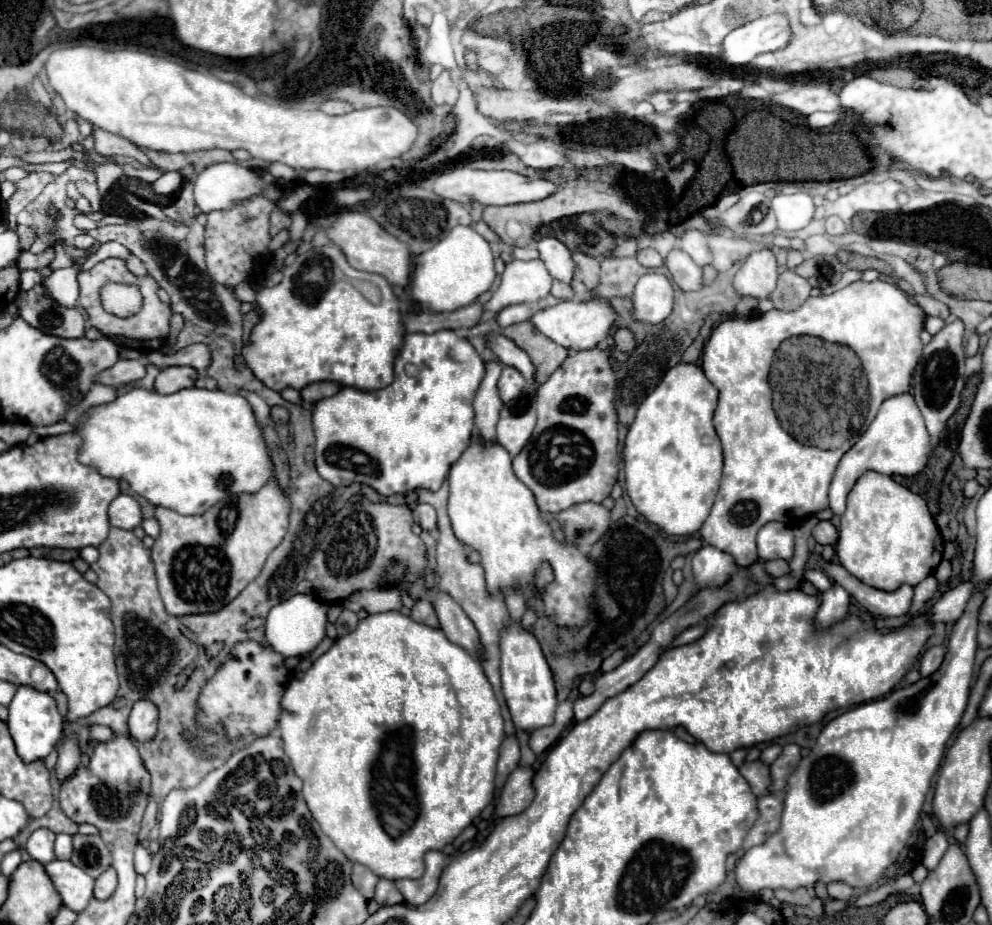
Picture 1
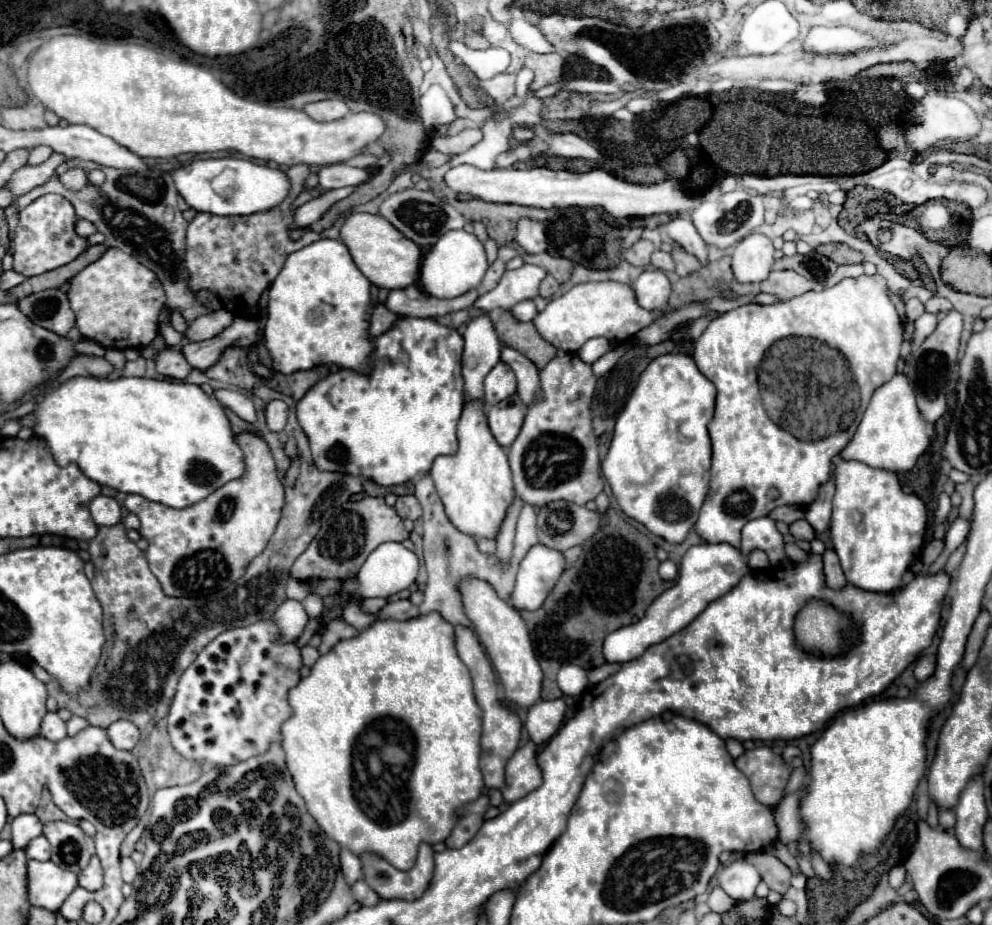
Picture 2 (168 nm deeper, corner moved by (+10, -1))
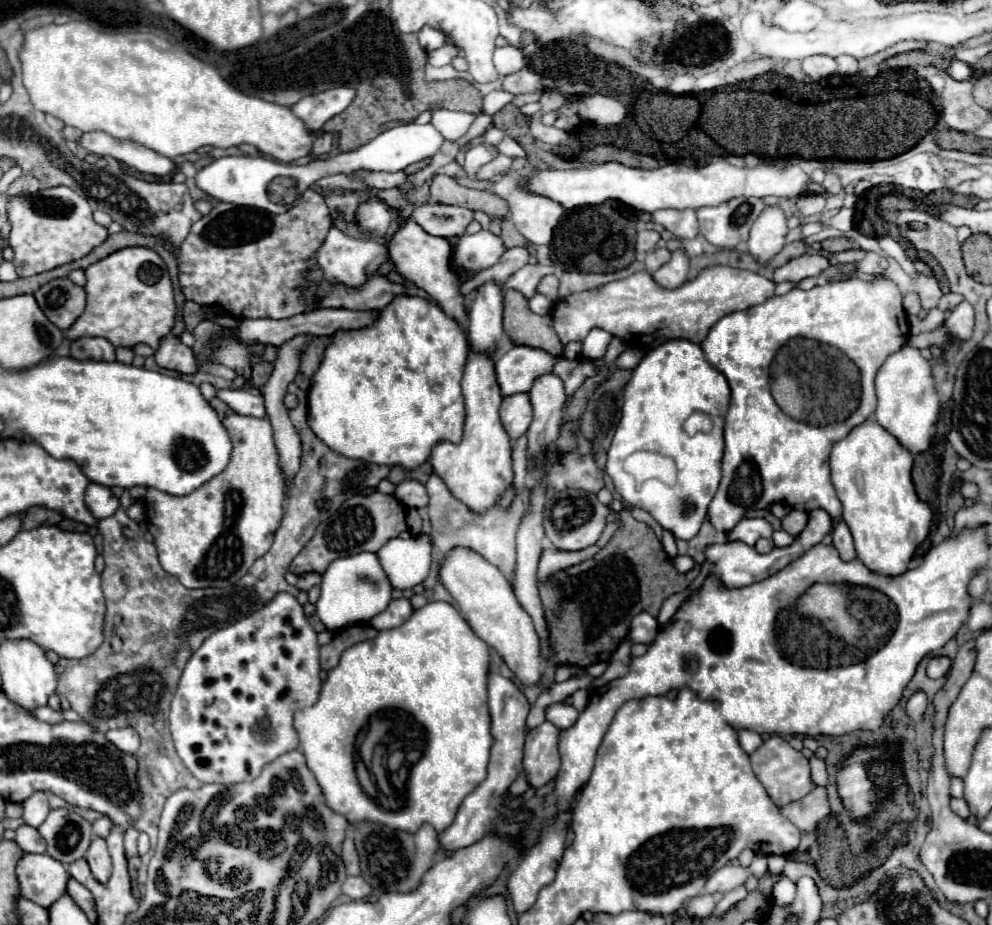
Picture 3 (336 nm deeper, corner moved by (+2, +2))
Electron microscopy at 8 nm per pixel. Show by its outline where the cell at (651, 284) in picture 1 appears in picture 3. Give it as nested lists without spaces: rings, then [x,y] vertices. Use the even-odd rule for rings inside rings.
[[[676,250],[666,266],[652,272],[652,278],[658,286],[674,290],[688,280],[686,274],[688,274],[688,256],[682,250]]]

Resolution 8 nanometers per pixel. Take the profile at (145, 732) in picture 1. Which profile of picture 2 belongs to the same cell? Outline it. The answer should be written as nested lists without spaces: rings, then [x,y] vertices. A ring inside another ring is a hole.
[[[124,719],[112,723],[112,725],[106,729],[106,733],[108,733],[112,745],[114,745],[116,749],[124,749],[124,751],[132,751],[134,745],[136,745],[138,739],[140,739],[138,727],[132,725],[130,721],[124,721]]]

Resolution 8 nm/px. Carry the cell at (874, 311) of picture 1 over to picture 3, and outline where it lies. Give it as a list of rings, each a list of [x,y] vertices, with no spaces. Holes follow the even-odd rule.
[[[878,276],[870,282],[860,278],[828,282],[812,290],[794,288],[784,296],[768,298],[758,306],[720,318],[700,344],[706,360],[726,376],[732,390],[732,400],[724,416],[726,448],[722,480],[708,506],[712,526],[718,532],[730,532],[746,512],[770,508],[776,502],[804,512],[822,508],[834,520],[840,518],[842,504],[836,496],[828,466],[832,446],[874,414],[874,378],[886,358],[898,352],[906,340],[908,320],[902,308],[902,294],[896,282],[886,276]],[[796,336],[836,346],[860,368],[862,400],[846,422],[814,428],[788,418],[776,406],[768,384],[770,362],[776,350]]]

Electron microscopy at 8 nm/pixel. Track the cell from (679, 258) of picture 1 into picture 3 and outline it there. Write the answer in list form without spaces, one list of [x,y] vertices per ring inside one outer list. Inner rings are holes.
[[[656,248],[656,250],[652,250],[650,254],[644,256],[644,264],[646,264],[648,272],[654,272],[654,270],[658,270],[662,264],[666,264],[666,262],[670,260],[670,256],[672,256],[670,250],[666,250],[666,248]]]

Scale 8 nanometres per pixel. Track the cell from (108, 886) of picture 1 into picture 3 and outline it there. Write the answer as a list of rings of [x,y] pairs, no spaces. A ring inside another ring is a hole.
[[[94,838],[90,844],[90,850],[86,852],[86,862],[92,870],[92,876],[98,882],[108,882],[110,878],[110,870],[112,870],[112,862],[110,862],[110,854],[106,850],[106,842],[102,838]]]

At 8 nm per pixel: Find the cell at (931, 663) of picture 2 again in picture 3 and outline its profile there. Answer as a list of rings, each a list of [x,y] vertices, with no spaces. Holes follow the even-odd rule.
[[[946,656],[930,658],[930,662],[928,662],[928,666],[926,666],[926,674],[928,674],[930,678],[942,678],[942,676],[948,674],[950,664],[952,664],[952,660],[946,658]]]

